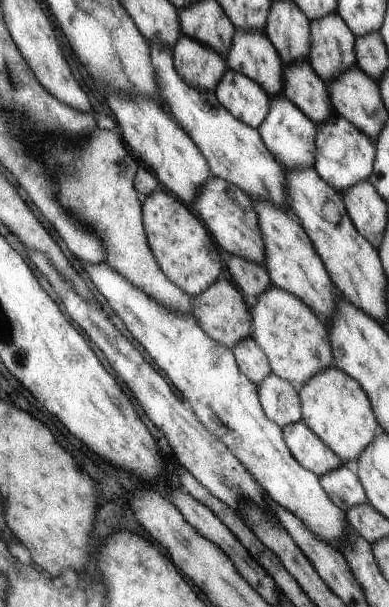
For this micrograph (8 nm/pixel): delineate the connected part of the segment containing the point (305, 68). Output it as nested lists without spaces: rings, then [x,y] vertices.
[[[309,60],[284,66],[284,93],[316,124],[324,124],[334,109],[327,83],[312,69]]]

